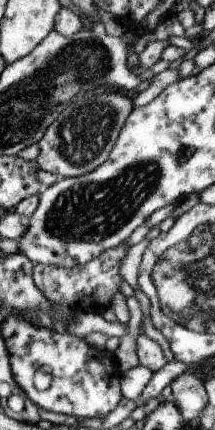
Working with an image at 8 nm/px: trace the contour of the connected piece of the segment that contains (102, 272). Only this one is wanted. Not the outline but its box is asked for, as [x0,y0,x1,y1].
[32,241,127,317]

